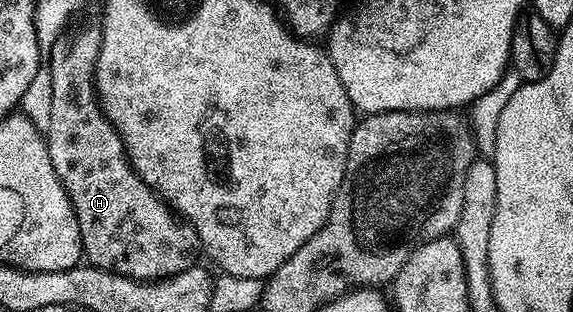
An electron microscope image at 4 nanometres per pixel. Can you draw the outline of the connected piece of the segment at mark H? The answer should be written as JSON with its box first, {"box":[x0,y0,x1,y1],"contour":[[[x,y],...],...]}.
{"box":[44,26,200,281],"contour":[[[97,26],[82,27],[74,36],[69,36],[70,44],[66,47],[62,59],[58,60],[53,66],[49,66],[50,76],[52,77],[52,117],[48,121],[48,125],[44,129],[46,136],[46,144],[48,145],[48,157],[52,157],[52,169],[56,169],[56,177],[60,177],[60,181],[64,185],[64,189],[70,198],[72,209],[76,213],[76,221],[80,225],[80,237],[82,238],[83,256],[93,266],[104,269],[105,271],[114,271],[118,275],[123,275],[129,279],[144,279],[147,281],[157,281],[167,279],[176,273],[184,273],[184,269],[195,266],[199,262],[200,244],[198,242],[198,234],[192,224],[186,222],[185,219],[179,217],[175,212],[171,211],[170,206],[163,201],[151,187],[144,185],[144,181],[134,171],[134,167],[130,164],[130,160],[126,158],[126,147],[122,144],[122,138],[118,136],[118,130],[111,125],[105,113],[102,112],[102,104],[98,101],[98,90],[94,87],[94,66],[98,60],[98,54],[102,48],[102,32]]]}

